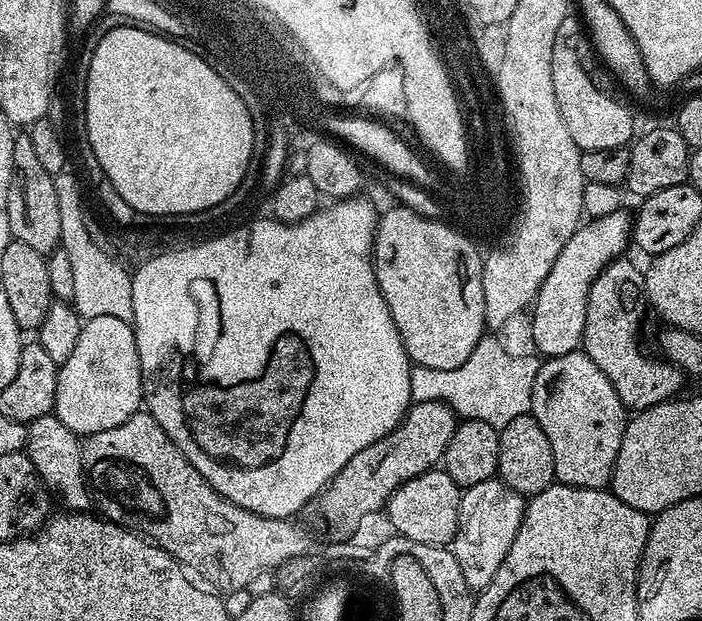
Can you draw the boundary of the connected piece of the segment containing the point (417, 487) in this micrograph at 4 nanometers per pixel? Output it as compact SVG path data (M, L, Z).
M433 470L418 478L410 478L388 499L386 520L391 531L397 536L405 536L426 546L451 545L458 530L458 506L460 505L460 485L443 470Z

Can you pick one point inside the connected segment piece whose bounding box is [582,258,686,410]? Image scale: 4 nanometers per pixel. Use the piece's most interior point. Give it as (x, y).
(616, 301)

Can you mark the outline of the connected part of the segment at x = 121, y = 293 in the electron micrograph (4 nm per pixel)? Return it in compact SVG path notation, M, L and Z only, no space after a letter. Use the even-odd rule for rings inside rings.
M65 170L55 177L58 190L58 218L62 218L60 247L64 248L74 270L74 296L71 303L84 320L90 318L122 318L131 322L134 318L134 294L129 269L124 269L117 257L102 254L90 238L89 221L84 220L84 204L80 201L80 188L76 180Z

